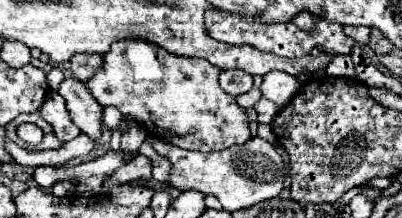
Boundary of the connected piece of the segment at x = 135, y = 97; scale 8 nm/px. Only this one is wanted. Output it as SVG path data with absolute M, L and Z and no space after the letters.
M122 39L102 55L102 69L86 85L102 107L114 105L124 117L142 123L150 135L182 149L208 153L250 139L246 111L238 107L232 95L222 91L218 75L220 69L208 61L172 55L142 39Z

